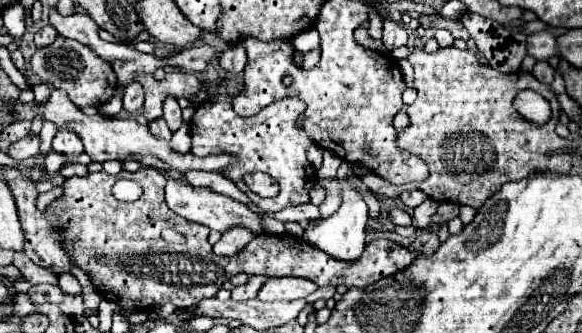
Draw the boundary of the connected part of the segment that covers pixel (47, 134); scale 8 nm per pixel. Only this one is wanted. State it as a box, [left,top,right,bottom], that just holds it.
[35,122,57,174]

